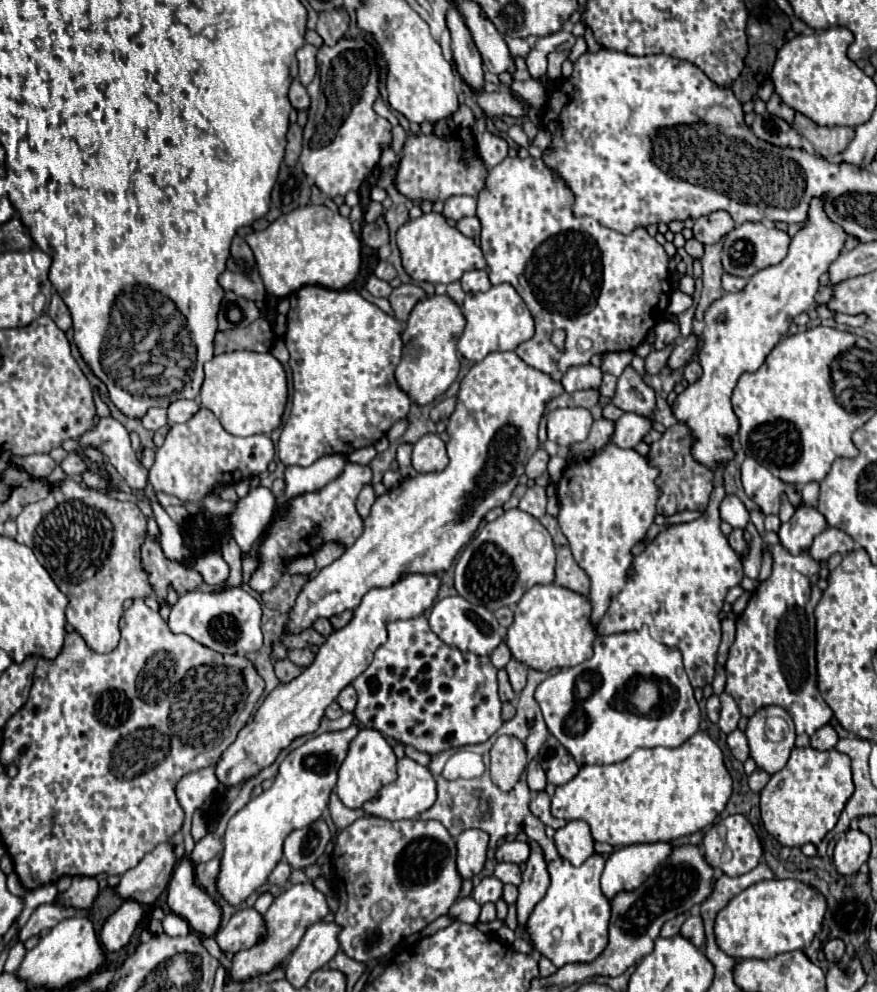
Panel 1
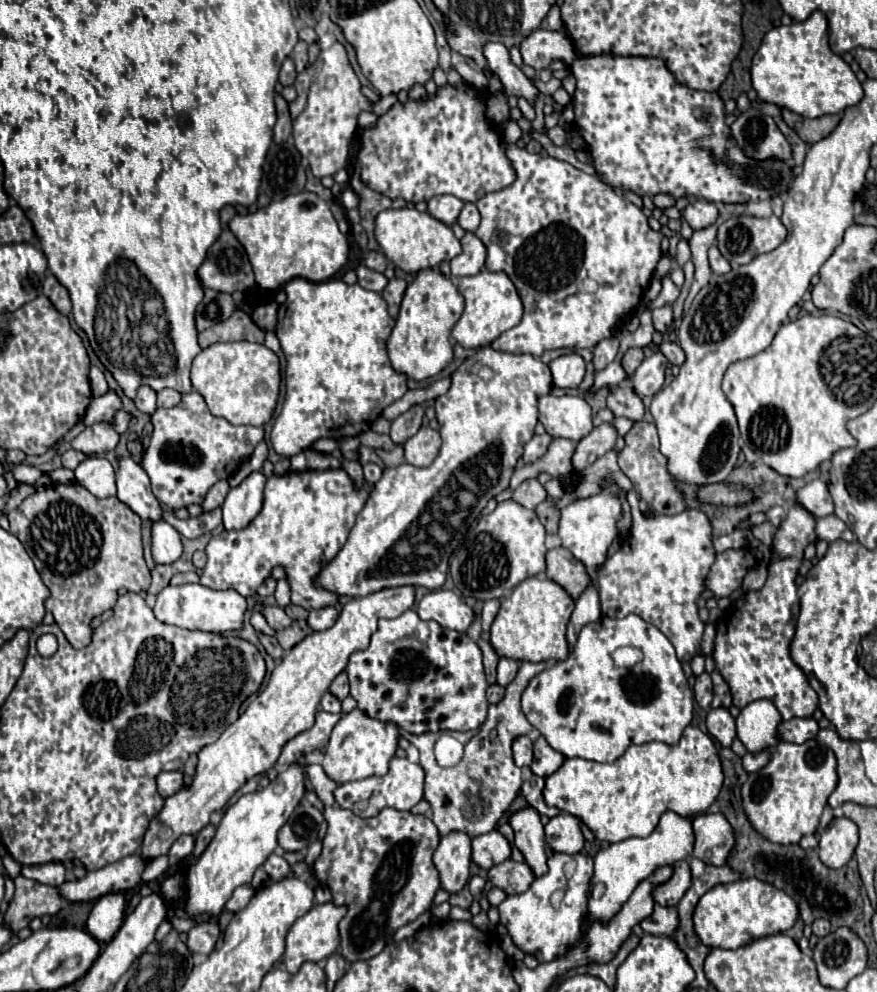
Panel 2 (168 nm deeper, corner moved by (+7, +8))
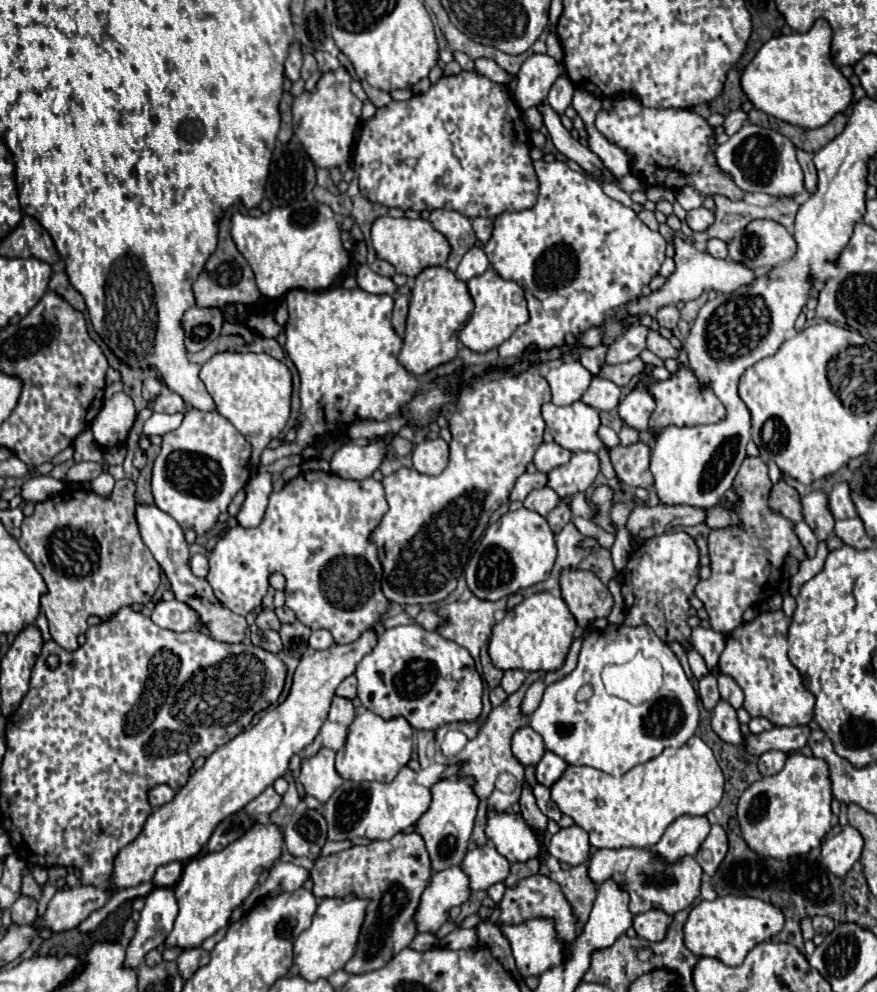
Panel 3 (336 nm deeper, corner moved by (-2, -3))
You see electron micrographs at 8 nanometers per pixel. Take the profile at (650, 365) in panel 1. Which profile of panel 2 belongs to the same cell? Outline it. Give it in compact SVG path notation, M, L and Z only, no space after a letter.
M628 349L628 351L624 353L624 357L622 357L622 367L624 367L624 371L626 371L628 375L632 375L634 369L640 365L642 359L644 359L642 349Z

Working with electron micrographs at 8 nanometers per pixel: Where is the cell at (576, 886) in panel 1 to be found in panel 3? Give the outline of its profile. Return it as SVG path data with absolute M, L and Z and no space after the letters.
M549 918L525 920L525 924L505 924L501 932L511 942L517 970L527 976L541 976L551 966L559 966L565 958L565 942L557 936Z

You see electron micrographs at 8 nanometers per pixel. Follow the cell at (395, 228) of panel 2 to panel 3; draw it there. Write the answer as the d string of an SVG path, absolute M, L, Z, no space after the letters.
M381 216L373 222L371 240L381 260L387 260L389 264L395 266L399 274L405 274L411 278L419 276L429 266L445 266L449 252L451 252L449 240L445 240L445 236L441 236L441 232L437 232L433 224L423 218L409 220L409 218Z

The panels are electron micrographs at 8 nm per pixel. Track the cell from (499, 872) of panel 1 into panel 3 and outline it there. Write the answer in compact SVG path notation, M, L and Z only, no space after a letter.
M535 874L535 876L523 878L515 888L507 888L503 900L499 902L499 910L501 910L501 922L503 924L519 924L519 922L525 922L529 918L553 918L557 934L561 940L571 942L577 936L575 934L573 908L567 902L567 898L563 896L561 888L553 880L549 880L547 876Z

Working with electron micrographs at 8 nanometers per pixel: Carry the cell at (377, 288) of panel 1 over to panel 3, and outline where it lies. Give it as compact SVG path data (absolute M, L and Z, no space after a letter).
M361 266L357 270L357 284L359 284L361 290L365 290L369 294L389 294L389 296L393 296L397 292L397 286L393 284L391 278L375 274L369 266Z

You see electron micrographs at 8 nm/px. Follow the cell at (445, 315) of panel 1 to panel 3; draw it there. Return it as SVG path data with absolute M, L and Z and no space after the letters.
M443 266L425 268L411 290L407 332L403 338L403 350L399 354L401 366L415 374L423 376L429 370L455 360L457 356L457 332L473 314L473 300L469 296L467 284L457 280L453 272Z

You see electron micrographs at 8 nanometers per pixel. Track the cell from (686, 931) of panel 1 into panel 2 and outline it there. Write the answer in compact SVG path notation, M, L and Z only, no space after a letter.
M654 903L652 915L646 917L644 921L640 921L640 927L644 929L644 933L670 937L676 931L676 921L678 921L676 907L662 907L662 905Z

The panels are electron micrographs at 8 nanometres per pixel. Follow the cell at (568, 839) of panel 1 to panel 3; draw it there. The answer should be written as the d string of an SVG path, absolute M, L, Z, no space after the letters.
M581 826L561 828L549 842L549 854L569 866L579 866L589 860L589 836Z

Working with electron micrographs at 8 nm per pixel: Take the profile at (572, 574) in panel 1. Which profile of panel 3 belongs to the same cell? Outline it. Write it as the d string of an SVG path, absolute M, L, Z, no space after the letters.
M565 568L559 586L563 600L581 628L597 618L605 618L613 608L611 592L591 570Z

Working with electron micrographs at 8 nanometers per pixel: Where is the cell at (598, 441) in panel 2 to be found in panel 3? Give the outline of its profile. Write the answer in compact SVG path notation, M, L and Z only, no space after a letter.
M573 452L571 460L549 472L549 488L559 496L585 492L599 474L599 458L593 452Z

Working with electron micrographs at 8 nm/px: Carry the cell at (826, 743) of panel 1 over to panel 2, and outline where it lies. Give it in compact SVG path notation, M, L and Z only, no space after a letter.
M794 717L778 725L778 739L788 743L804 743L808 739L814 739L816 733L818 733L818 723L812 717L808 719Z

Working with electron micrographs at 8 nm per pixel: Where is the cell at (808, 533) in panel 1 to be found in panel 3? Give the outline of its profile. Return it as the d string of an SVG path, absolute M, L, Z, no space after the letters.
M841 482L829 492L829 510L835 520L845 520L845 518L855 518L855 506L849 496L849 484Z

